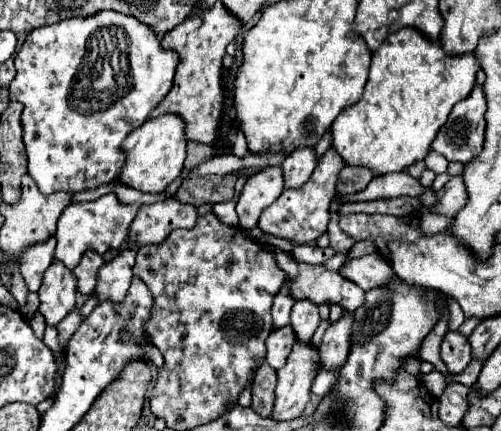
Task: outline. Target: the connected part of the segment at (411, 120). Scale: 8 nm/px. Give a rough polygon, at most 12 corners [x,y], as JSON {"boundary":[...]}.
{"boundary":[[407,27],[373,53],[363,97],[331,125],[373,175],[427,157],[471,93],[473,53]]}

